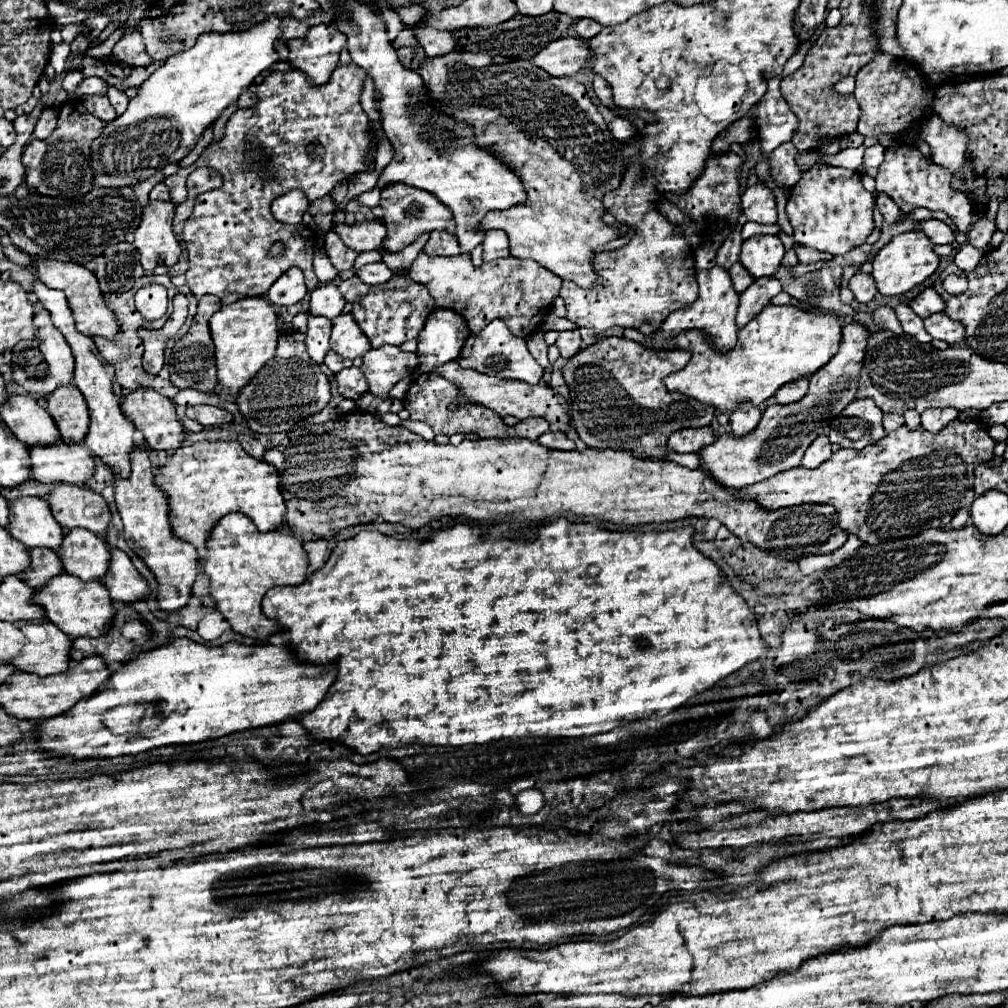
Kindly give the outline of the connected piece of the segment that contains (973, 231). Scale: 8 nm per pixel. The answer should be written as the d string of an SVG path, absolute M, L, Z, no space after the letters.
M991 197L989 199L989 205L987 205L987 217L979 217L973 227L969 229L967 233L967 239L969 243L979 249L979 251L987 251L989 247L989 241L991 241L991 235L995 231L995 213L997 213L997 205L999 205L999 199L997 197Z

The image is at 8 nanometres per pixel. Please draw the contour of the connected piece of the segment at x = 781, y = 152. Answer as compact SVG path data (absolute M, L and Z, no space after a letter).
M792 142L790 146L787 147L789 143L783 143L771 155L769 155L769 173L771 173L771 179L775 183L781 183L781 187L787 187L791 189L799 177L801 177L801 169L797 165L797 155L799 151L795 149Z

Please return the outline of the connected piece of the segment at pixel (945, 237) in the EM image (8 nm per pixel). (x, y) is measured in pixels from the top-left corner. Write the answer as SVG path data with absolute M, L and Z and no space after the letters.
M927 219L927 221L921 221L919 229L923 229L923 233L931 239L931 243L953 243L955 235L951 231L951 227L939 219Z

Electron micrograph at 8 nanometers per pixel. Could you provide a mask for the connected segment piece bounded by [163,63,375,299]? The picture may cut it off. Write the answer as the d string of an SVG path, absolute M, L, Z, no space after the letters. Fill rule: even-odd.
M355 63L335 67L331 79L323 83L323 87L311 87L311 83L307 83L307 75L295 69L271 71L263 79L263 83L257 85L257 103L249 109L237 109L235 115L229 117L225 125L225 133L219 141L211 141L193 165L177 171L175 175L163 181L169 187L171 201L181 203L187 199L185 181L189 173L195 171L197 167L217 169L223 177L223 185L219 189L201 193L195 199L193 213L183 227L183 241L189 253L189 269L185 275L187 275L187 285L197 299L207 293L217 297L223 297L227 293L239 293L251 297L265 295L269 287L289 267L299 267L305 273L305 283L309 289L315 289L319 285L311 267L313 243L315 243L313 231L303 225L283 225L275 221L271 215L271 203L273 199L277 199L279 195L291 189L299 189L309 197L309 201L315 201L329 195L337 183L347 181L353 175L363 171L365 173L375 171L375 161L371 159L369 117L359 103L365 79L367 73L359 69L359 65ZM275 241L285 243L285 253L279 257L267 257L267 251Z

